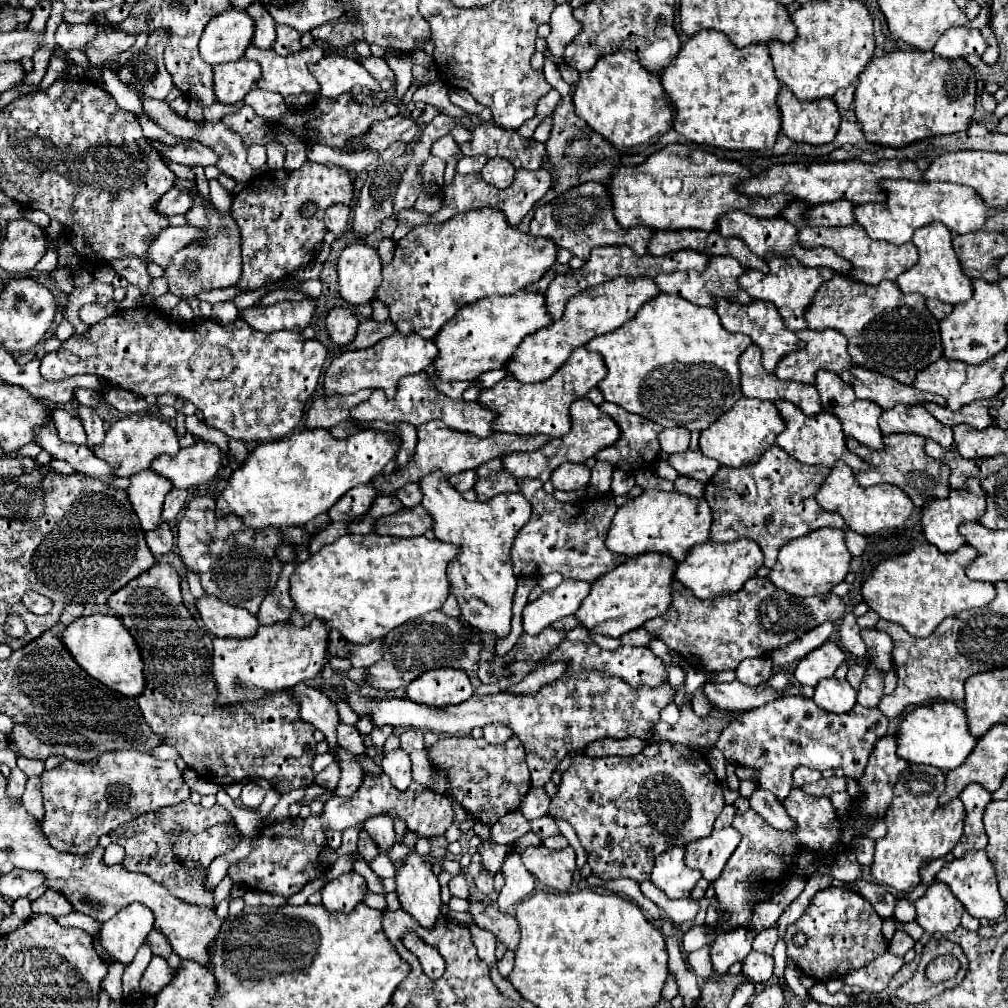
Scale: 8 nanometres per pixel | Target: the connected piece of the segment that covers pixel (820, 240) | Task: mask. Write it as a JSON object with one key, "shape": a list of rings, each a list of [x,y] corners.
{"shape":[[[806,226],[800,234],[798,240],[804,248],[816,248],[816,246],[826,246],[832,248],[838,256],[848,260],[854,266],[854,272],[850,276],[858,282],[872,284],[876,286],[880,280],[896,280],[902,272],[910,270],[918,262],[918,248],[908,242],[902,246],[894,246],[890,242],[872,242],[868,234],[864,234],[862,226],[844,226],[844,228],[816,228],[816,226]]]}

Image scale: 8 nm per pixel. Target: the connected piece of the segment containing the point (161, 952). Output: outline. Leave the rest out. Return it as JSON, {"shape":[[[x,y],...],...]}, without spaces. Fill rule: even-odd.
{"shape":[[[153,929],[150,934],[148,934],[145,942],[150,944],[153,955],[164,956],[164,958],[166,958],[168,966],[172,968],[172,976],[174,976],[174,974],[176,974],[176,970],[180,968],[180,962],[182,962],[182,960],[180,960],[180,958],[176,958],[176,954],[172,952],[166,936],[156,929]]]}

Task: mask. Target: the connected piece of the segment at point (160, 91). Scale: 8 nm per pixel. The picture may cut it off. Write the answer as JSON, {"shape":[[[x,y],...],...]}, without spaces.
{"shape":[[[150,34],[146,48],[120,66],[116,72],[118,78],[124,84],[140,90],[146,98],[164,100],[172,90],[172,76],[168,74],[162,60],[164,44],[164,34]]]}

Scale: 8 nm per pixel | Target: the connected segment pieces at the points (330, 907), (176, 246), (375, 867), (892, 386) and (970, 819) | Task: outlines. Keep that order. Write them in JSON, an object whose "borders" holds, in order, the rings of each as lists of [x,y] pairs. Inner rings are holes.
{"borders":[[[[348,872],[328,882],[320,892],[322,904],[328,912],[352,912],[354,906],[364,898],[366,882],[358,872]]],[[[184,224],[184,226],[170,226],[160,232],[160,236],[150,244],[148,248],[148,260],[156,262],[162,268],[168,268],[172,262],[172,256],[182,250],[188,244],[202,242],[206,236],[206,230],[196,230],[196,226]]],[[[384,854],[376,856],[372,862],[368,862],[368,866],[372,868],[372,872],[374,872],[378,878],[394,878],[394,876],[396,876],[396,868],[394,868],[392,860],[386,858]]],[[[852,366],[852,374],[856,378],[856,382],[852,384],[856,396],[872,400],[878,406],[882,406],[884,410],[894,408],[898,404],[904,404],[904,406],[914,404],[916,406],[916,404],[926,404],[926,402],[936,402],[940,406],[946,406],[946,402],[936,394],[920,392],[914,386],[900,384],[894,378],[864,370],[862,366]]],[[[970,784],[962,794],[960,800],[966,808],[966,828],[982,828],[982,814],[992,800],[990,792],[984,790],[980,784]]]]}

